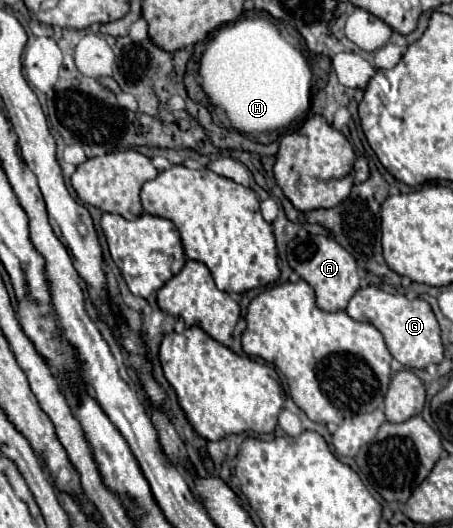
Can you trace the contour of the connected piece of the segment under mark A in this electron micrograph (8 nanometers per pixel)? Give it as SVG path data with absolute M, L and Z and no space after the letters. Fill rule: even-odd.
M315 235L307 239L295 237L287 243L287 261L293 271L299 273L303 281L307 281L317 295L317 307L323 311L343 311L349 299L359 289L359 273L357 263L339 243L325 235Z

